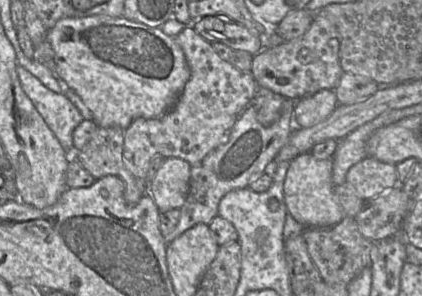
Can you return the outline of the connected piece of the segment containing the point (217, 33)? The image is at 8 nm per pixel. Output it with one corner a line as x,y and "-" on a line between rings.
204,17
192,21
191,27
209,43
221,43
233,50
245,51
254,56
263,47
260,36
247,28
217,17

